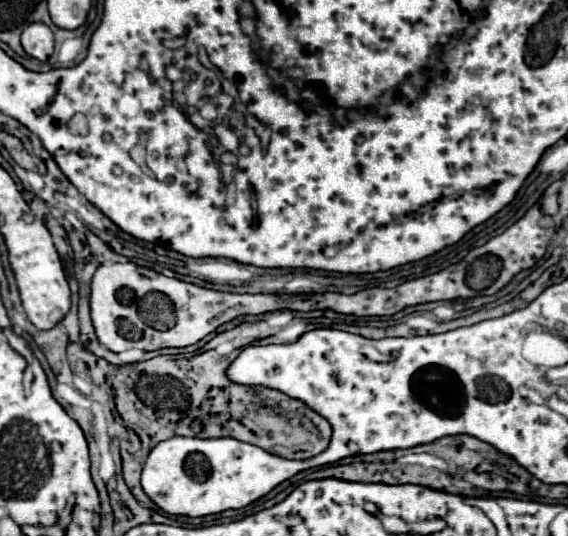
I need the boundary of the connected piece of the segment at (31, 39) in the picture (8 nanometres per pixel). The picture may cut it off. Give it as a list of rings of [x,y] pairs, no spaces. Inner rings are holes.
[[[32,22],[22,32],[22,46],[28,52],[28,56],[46,62],[54,50],[52,30],[44,22]]]

